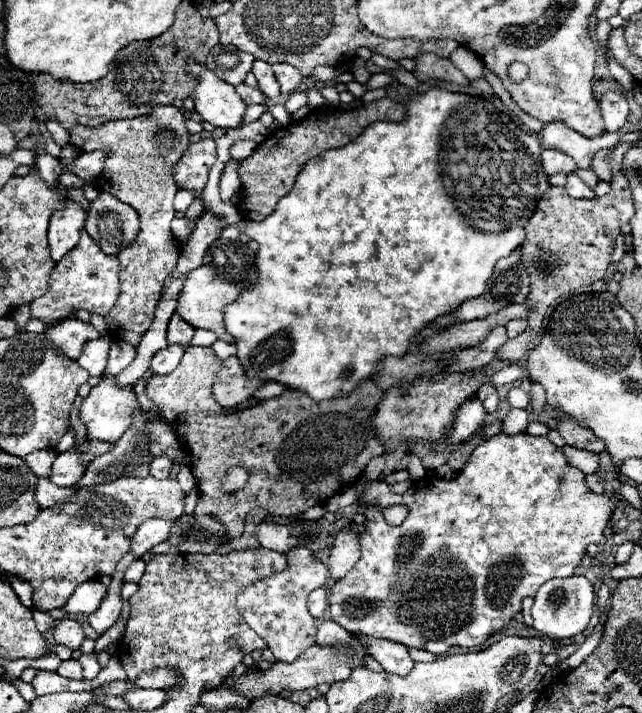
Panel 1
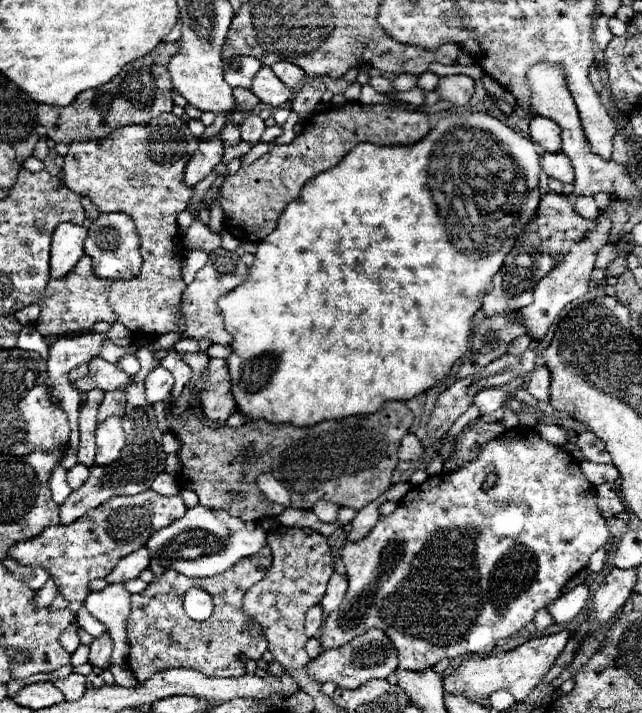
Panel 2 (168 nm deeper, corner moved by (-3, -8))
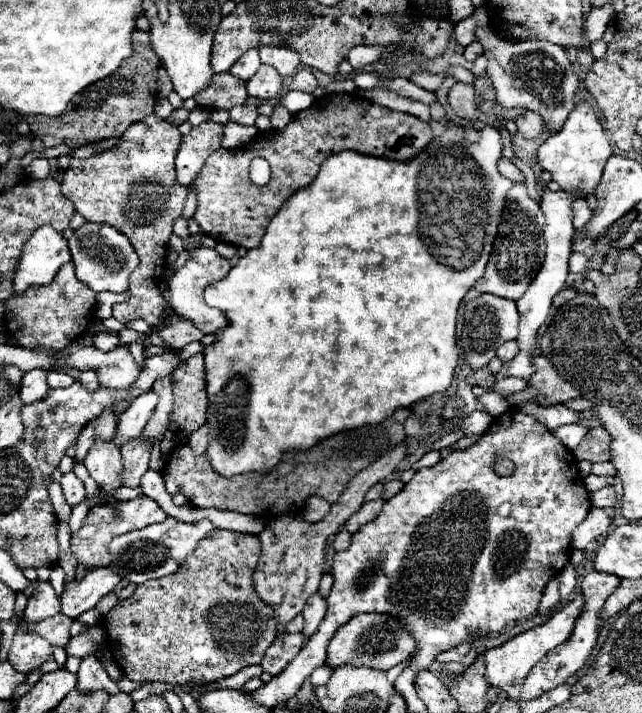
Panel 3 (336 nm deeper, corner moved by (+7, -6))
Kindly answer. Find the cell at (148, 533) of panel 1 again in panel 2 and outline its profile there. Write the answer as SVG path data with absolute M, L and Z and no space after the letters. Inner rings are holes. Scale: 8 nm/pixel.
M140 548L140 550L136 550L132 556L126 556L124 560L120 560L120 564L118 564L118 566L110 572L110 576L106 578L106 582L108 582L108 584L116 584L116 582L124 584L124 582L130 580L130 578L138 578L138 574L140 574L142 570L146 570L148 564L150 564L148 552L144 552L144 548Z

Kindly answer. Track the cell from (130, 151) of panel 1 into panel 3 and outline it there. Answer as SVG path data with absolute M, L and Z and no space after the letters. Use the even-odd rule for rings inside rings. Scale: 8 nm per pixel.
M152 114L130 126L118 144L98 156L72 158L64 170L60 190L74 202L74 208L88 222L104 222L126 234L140 258L138 268L130 274L128 298L114 304L112 316L120 322L142 318L150 328L166 324L168 302L160 290L160 278L166 270L168 238L174 220L182 214L188 188L176 182L174 158L182 142L180 130Z

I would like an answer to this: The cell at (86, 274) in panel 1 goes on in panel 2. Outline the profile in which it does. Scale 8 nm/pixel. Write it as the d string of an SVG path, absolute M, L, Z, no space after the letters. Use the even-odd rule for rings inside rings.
M82 256L80 262L76 264L76 268L60 278L60 280L50 280L44 296L40 298L38 306L40 306L40 316L34 324L34 328L44 336L74 336L78 332L86 332L90 330L96 322L106 320L110 324L116 322L116 316L108 304L108 286L112 284L110 280L100 280L96 276L92 276L92 262L88 260L88 256Z

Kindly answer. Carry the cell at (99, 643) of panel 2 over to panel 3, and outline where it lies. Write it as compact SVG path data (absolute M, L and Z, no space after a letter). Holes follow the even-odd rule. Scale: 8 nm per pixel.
M88 654L86 658L82 658L76 688L80 692L94 692L98 688L106 690L108 694L118 694L120 692L118 684L110 680L110 676L106 674L106 670L104 670L104 666L98 660L96 654Z

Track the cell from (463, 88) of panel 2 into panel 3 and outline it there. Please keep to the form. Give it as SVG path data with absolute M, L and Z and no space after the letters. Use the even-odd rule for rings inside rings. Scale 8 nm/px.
M456 82L448 90L448 104L452 106L454 114L460 116L460 118L470 118L470 120L476 120L478 118L476 92L474 92L474 86L472 84Z

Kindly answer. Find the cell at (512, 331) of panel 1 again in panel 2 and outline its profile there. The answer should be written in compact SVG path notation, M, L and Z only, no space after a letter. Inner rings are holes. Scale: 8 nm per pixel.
M520 336L520 338L512 340L512 344L508 344L508 354L512 354L512 356L520 356L530 344L532 344L530 336Z

